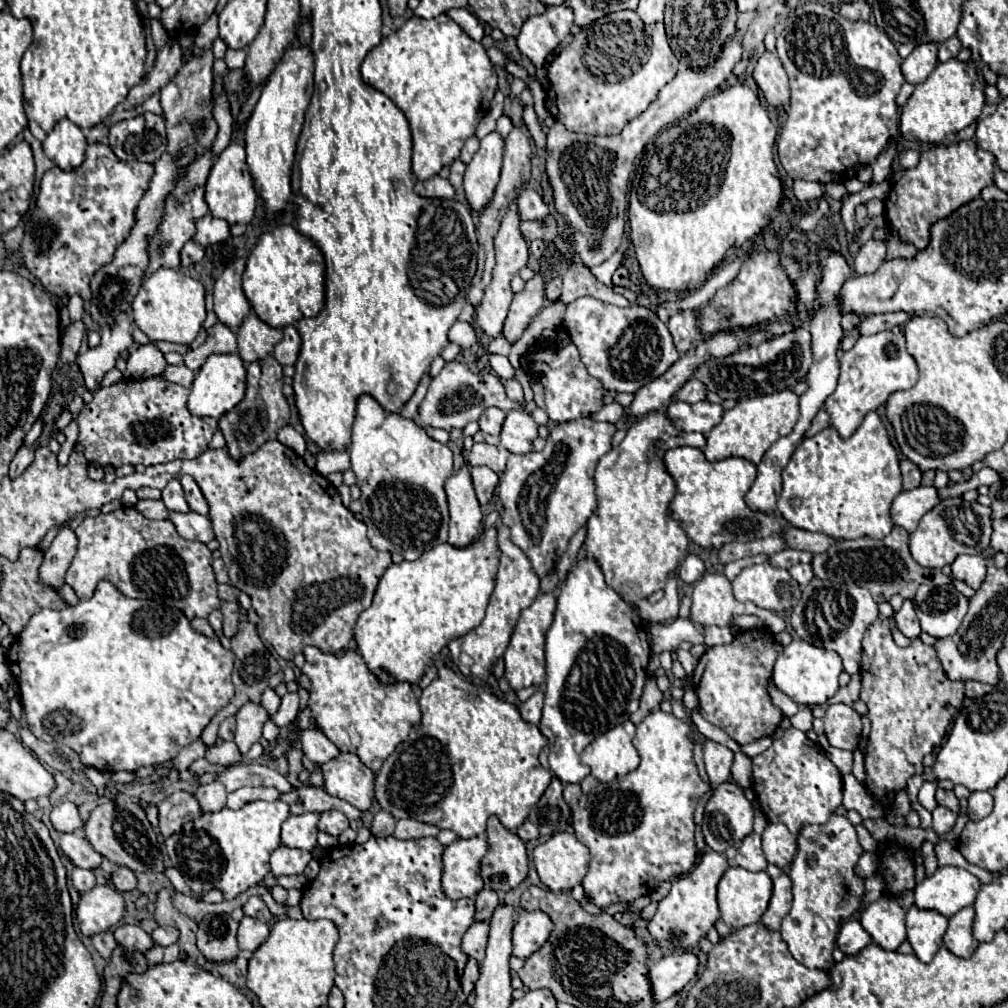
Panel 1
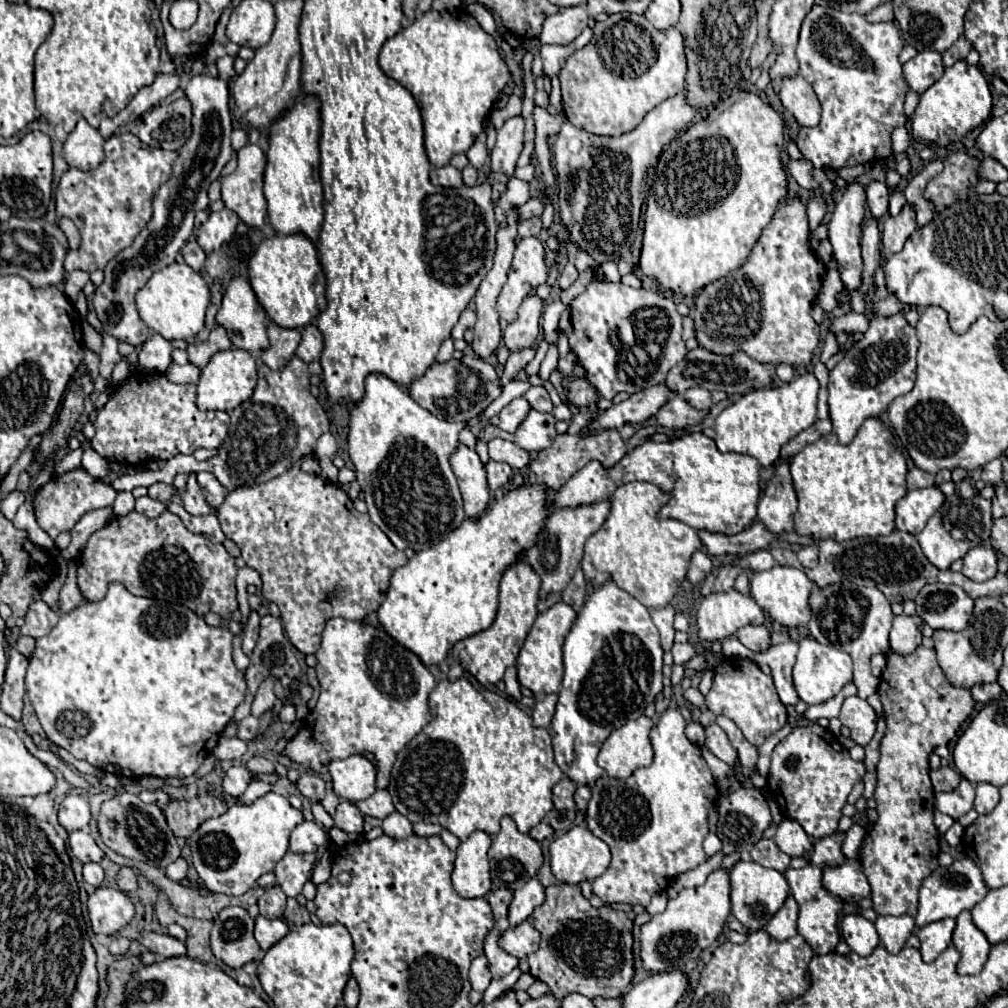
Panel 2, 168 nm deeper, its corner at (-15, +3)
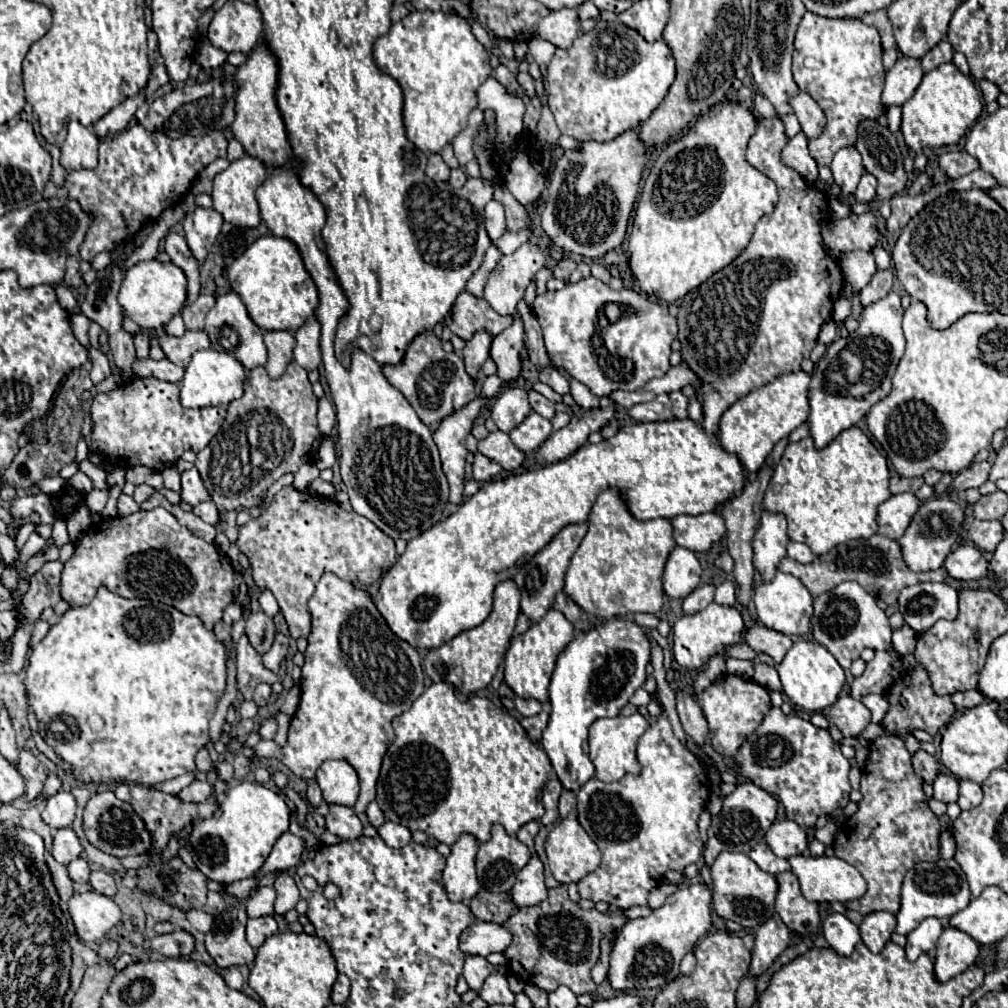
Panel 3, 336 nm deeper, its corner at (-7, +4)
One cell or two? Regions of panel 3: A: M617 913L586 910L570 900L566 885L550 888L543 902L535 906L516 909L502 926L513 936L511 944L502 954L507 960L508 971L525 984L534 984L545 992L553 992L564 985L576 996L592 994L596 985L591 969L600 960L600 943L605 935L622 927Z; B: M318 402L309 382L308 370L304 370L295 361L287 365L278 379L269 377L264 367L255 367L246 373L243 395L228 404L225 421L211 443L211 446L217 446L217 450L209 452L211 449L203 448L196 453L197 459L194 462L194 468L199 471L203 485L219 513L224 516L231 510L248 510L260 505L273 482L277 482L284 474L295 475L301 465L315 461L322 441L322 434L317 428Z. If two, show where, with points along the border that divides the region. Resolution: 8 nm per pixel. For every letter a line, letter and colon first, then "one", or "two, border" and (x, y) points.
A: one
B: one

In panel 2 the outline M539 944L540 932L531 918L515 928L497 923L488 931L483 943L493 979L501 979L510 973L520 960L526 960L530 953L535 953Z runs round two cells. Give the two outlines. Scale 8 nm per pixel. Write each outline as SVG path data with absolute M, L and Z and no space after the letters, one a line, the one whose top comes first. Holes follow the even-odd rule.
M528 918L515 928L505 927L503 935L500 936L500 943L508 954L519 960L526 960L530 953L539 949L540 932L531 918Z
M497 923L492 927L491 931L488 931L483 943L483 952L488 959L489 970L492 973L493 979L501 979L512 969L515 969L520 960L507 951L503 950L500 943L500 936L503 935L505 925L503 923Z

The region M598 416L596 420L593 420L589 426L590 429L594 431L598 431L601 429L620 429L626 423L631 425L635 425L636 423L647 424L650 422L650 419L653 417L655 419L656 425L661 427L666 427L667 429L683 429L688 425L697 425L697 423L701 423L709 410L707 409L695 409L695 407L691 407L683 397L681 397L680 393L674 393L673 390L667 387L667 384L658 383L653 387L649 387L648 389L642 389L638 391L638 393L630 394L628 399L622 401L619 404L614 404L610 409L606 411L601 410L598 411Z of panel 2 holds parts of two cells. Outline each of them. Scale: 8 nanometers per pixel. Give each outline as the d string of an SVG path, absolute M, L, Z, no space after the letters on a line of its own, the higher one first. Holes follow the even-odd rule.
M665 382L630 394L628 399L612 405L610 409L598 411L596 420L589 424L590 429L594 431L610 428L619 430L626 423L645 425L652 417L654 418L659 408L663 407L673 394L674 391L669 389Z
M674 393L671 399L659 408L658 413L654 415L656 425L666 427L667 429L683 429L688 425L697 425L701 423L709 410L695 409L691 407L680 393Z

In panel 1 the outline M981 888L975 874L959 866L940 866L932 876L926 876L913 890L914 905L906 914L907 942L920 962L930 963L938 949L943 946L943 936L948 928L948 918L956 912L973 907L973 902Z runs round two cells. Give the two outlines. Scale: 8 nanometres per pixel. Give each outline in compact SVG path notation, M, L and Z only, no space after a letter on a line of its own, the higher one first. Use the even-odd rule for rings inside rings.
M952 865L940 866L932 876L926 876L922 882L917 883L913 890L914 905L920 910L935 910L948 919L962 908L973 907L980 888L978 877L969 870Z
M911 906L906 914L907 942L920 962L930 963L943 946L948 920L935 910L920 910Z

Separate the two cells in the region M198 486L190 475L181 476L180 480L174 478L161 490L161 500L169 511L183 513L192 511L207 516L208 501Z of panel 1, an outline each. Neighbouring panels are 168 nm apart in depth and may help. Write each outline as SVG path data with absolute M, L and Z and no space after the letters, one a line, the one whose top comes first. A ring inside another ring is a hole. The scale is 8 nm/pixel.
M185 475L180 477L180 483L182 483L190 511L207 516L209 511L208 501L204 498L204 494L202 494L202 490L198 487L196 480L190 475Z
M174 478L168 481L167 486L161 490L161 500L166 505L166 509L174 512L187 513L190 511L188 502L186 502L185 492L180 480Z

